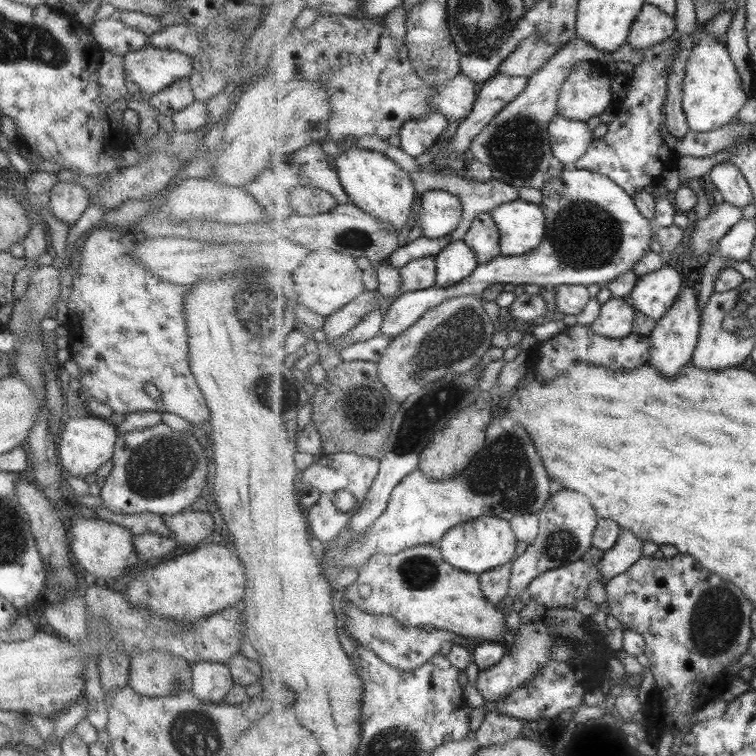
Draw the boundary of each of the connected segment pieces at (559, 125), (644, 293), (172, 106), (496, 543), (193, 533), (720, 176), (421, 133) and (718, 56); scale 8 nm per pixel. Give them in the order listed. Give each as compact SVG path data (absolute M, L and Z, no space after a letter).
M557 114L557 118L549 123L549 136L552 137L554 155L569 167L589 151L596 138L585 121L573 120L561 114Z
M667 264L639 277L637 286L630 292L630 298L636 310L659 321L673 308L683 291L682 273Z
M187 78L179 79L167 88L147 96L147 101L151 108L167 116L171 116L171 113L189 106L193 100L194 96L192 95L191 85L189 85Z
M481 516L479 519L471 519L461 526L453 527L439 542L442 555L449 564L465 570L465 572L483 575L497 567L503 567L512 563L517 550L516 532L510 521L500 516Z
M185 509L173 515L160 516L165 526L173 533L177 544L201 544L207 536L211 536L215 524L213 518L205 512Z
M733 162L717 163L709 174L709 181L721 192L725 201L741 208L754 204L754 192L749 181Z
M431 109L421 119L409 119L400 132L400 148L416 159L435 146L437 138L447 130L447 126L447 117L435 109Z
M708 37L708 43L699 42L695 46L689 57L683 94L683 108L691 131L711 132L727 126L737 118L744 110L745 103L749 102L749 96L728 45Z

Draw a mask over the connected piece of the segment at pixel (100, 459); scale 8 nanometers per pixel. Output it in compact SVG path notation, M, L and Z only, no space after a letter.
M89 414L87 417L69 418L57 441L58 464L63 472L69 472L71 476L84 477L91 474L112 457L118 435L115 426L101 417Z

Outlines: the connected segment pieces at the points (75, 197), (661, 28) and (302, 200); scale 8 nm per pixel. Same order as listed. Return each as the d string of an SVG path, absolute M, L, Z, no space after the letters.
M58 182L49 190L48 210L56 219L73 224L87 206L87 189L76 183Z
M645 3L633 24L628 44L639 50L664 43L676 31L676 19L663 12L657 5Z
M307 185L293 188L292 204L294 212L298 215L311 216L331 212L339 201L325 189Z

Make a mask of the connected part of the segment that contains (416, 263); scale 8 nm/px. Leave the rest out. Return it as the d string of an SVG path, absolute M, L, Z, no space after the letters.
M436 257L411 261L407 266L400 268L400 274L403 278L401 294L415 292L416 290L427 290L436 285Z

